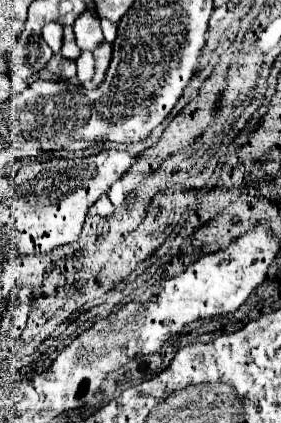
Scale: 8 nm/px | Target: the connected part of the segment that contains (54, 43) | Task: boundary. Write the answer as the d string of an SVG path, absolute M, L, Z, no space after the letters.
M47 23L42 29L42 38L52 48L54 54L60 54L63 41L63 26L58 23Z

